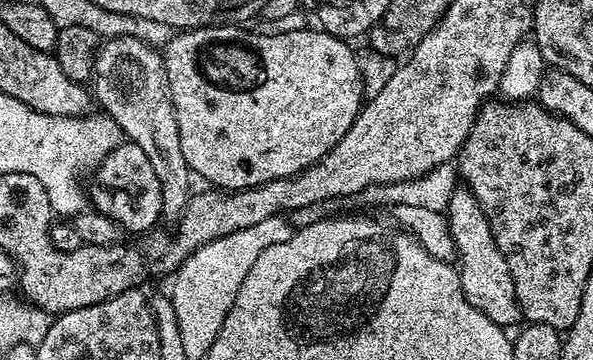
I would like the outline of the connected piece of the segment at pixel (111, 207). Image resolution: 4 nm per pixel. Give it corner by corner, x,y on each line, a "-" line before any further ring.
124,143
115,148
109,156
96,165
93,170
95,182
89,189
89,201
94,212
103,213
114,221
120,230
131,233
143,233
155,224
160,224
163,208
161,207
161,183
157,183
157,174
153,172
145,151
141,147

